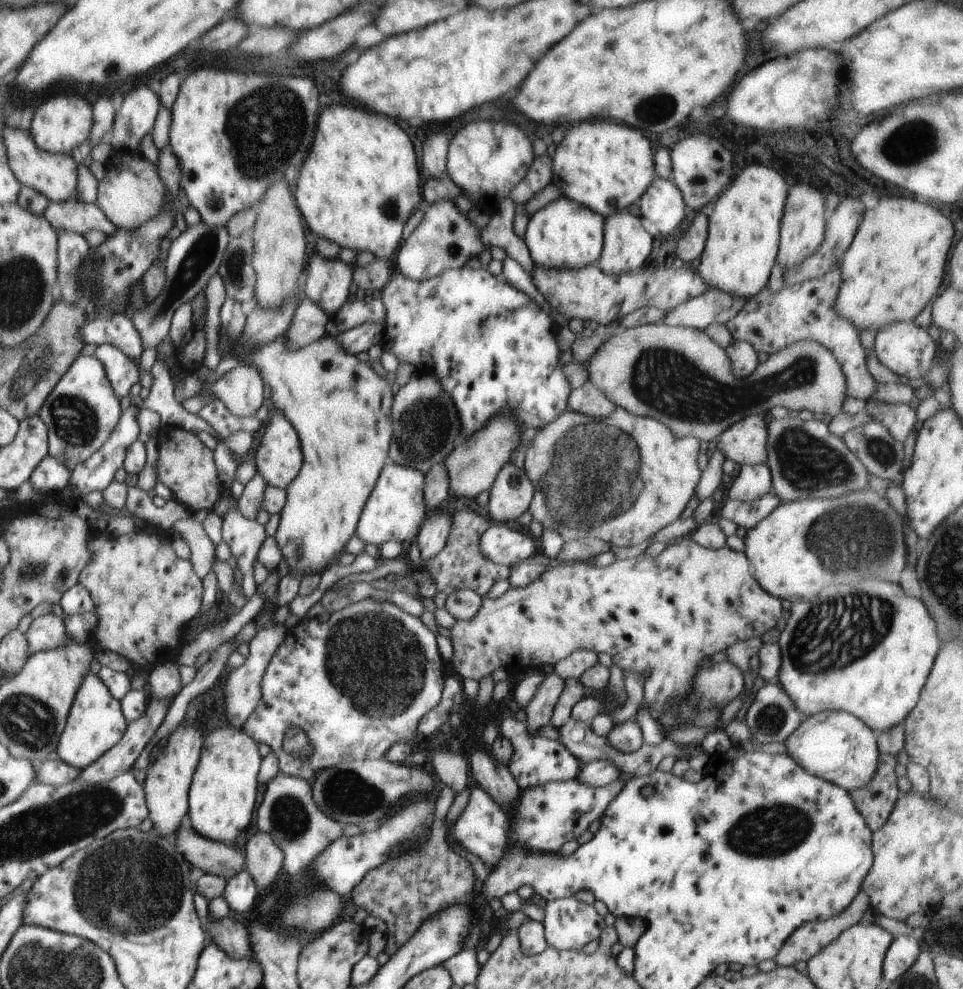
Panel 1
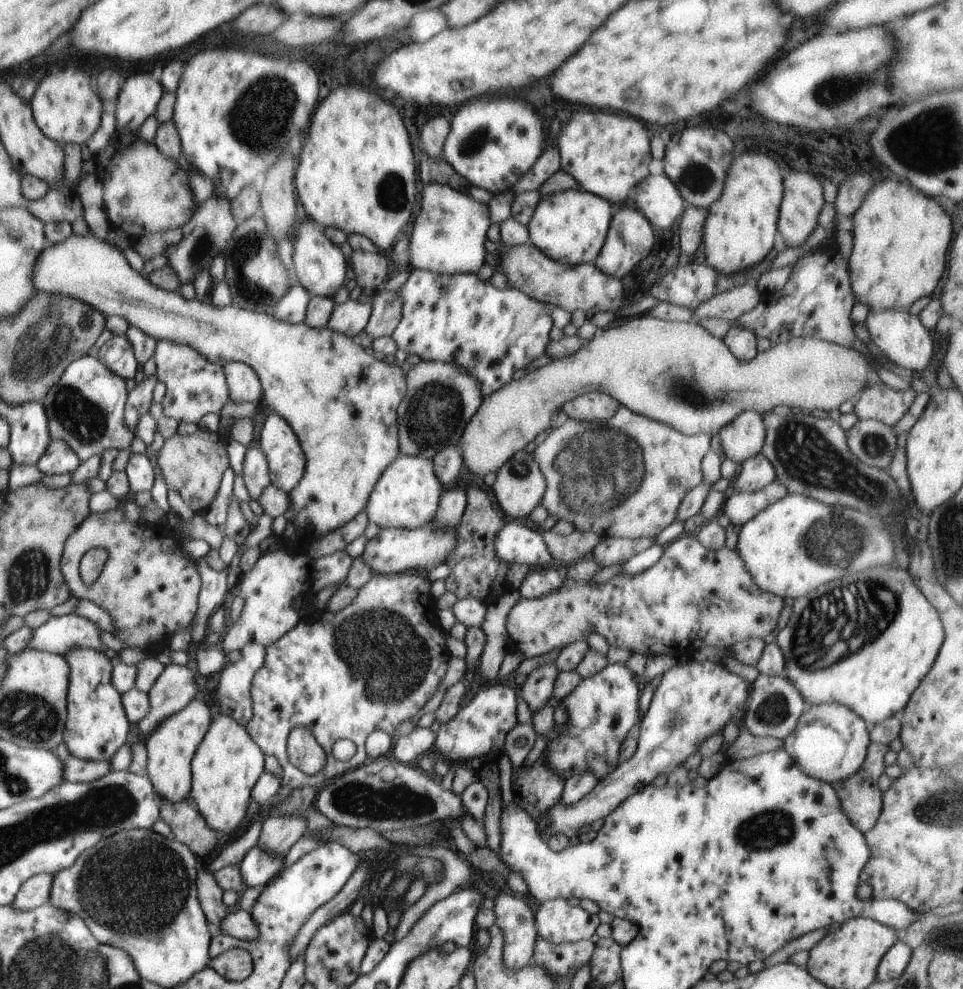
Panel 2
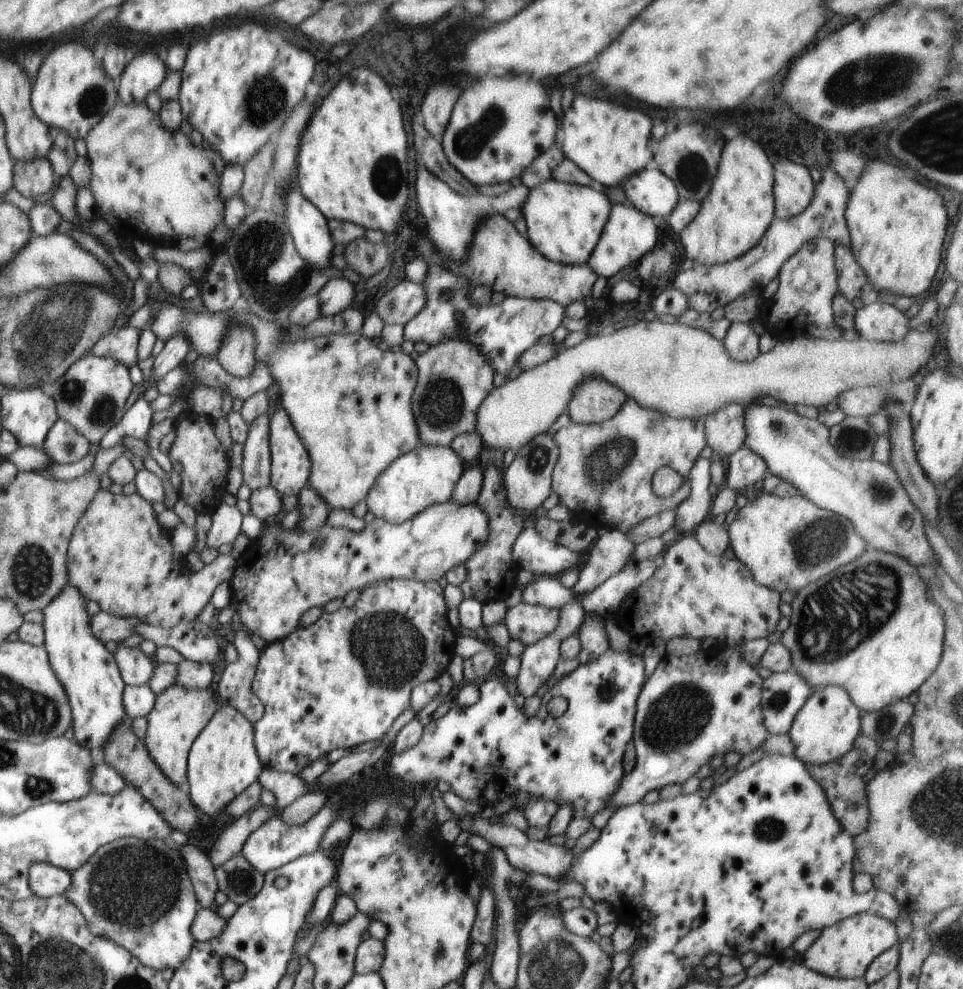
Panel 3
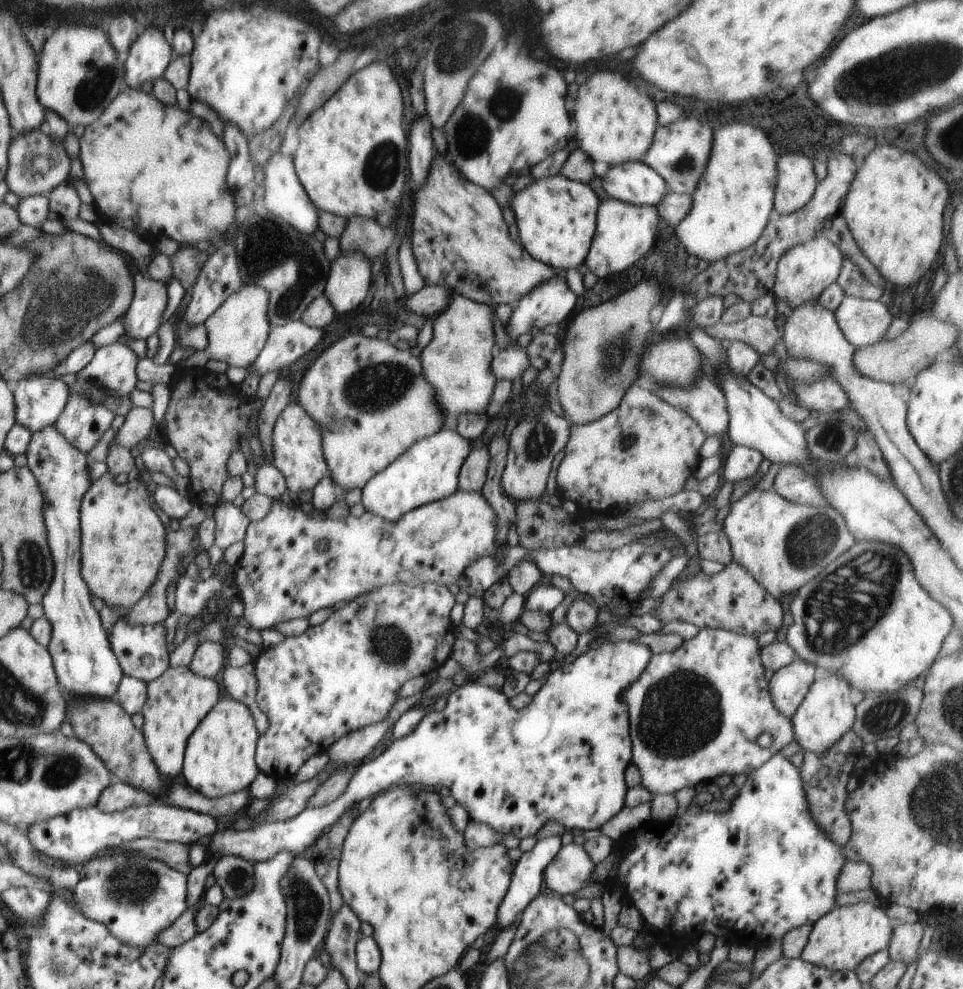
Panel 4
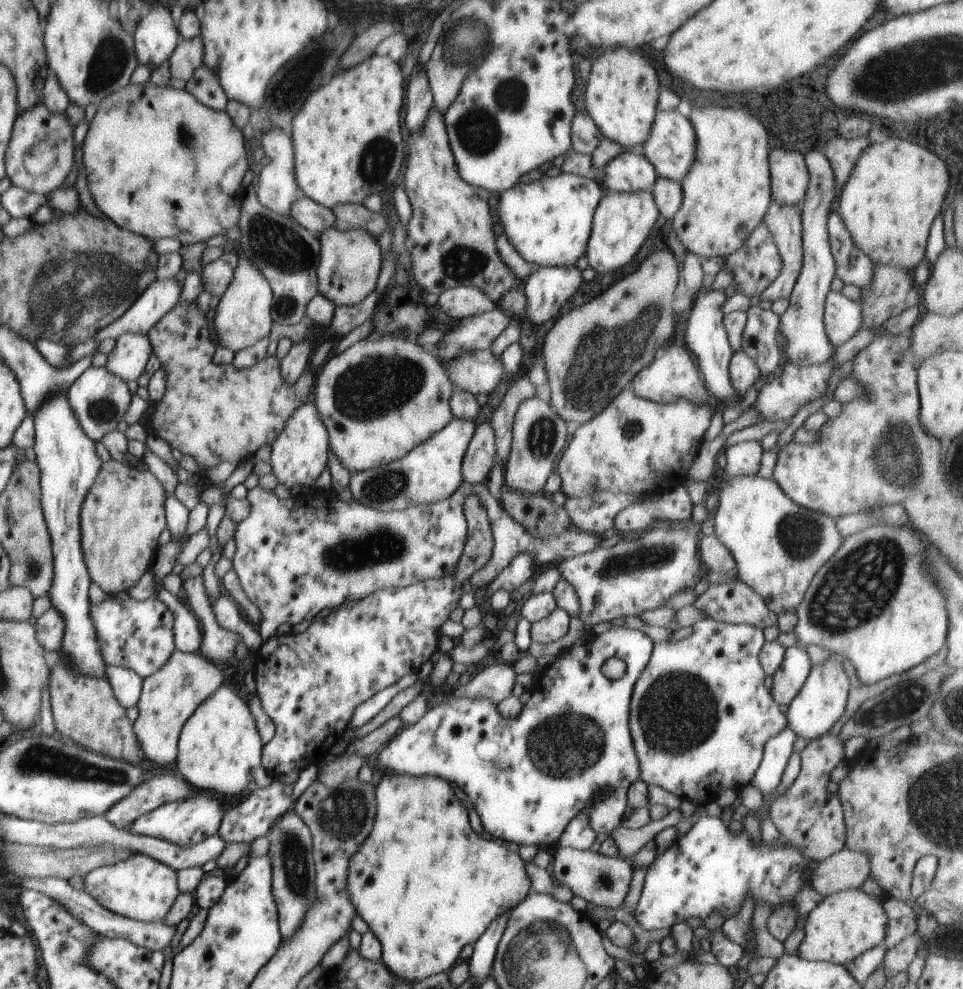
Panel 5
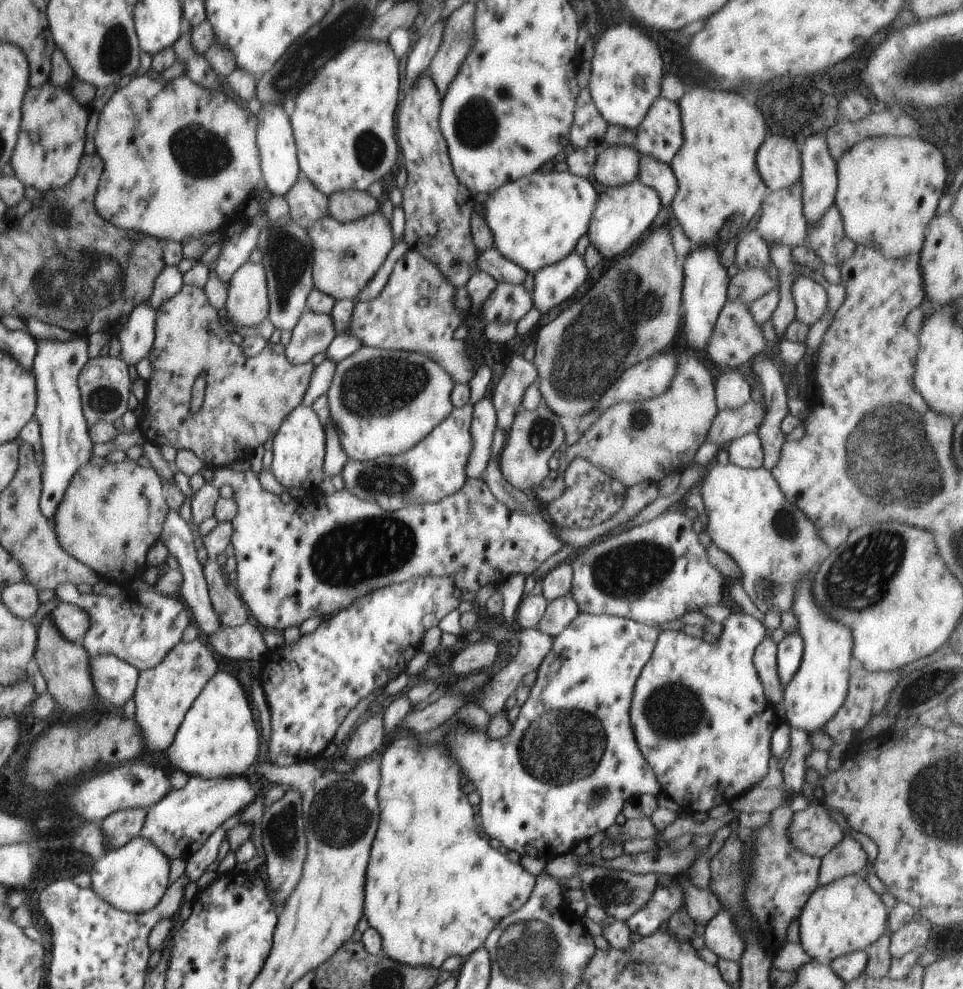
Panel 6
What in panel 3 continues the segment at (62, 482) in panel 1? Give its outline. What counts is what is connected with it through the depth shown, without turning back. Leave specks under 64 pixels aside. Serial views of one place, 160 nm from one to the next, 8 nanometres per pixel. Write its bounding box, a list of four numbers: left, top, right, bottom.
[43,419,90,464]

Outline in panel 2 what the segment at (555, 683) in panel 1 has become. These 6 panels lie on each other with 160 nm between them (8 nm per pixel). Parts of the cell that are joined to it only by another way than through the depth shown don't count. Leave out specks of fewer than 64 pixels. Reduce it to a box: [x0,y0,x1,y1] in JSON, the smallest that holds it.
[522,662,558,710]

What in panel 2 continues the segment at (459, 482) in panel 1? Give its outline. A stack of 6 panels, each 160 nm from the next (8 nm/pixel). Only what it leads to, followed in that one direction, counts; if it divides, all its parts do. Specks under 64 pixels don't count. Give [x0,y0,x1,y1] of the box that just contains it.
[458,313,875,477]

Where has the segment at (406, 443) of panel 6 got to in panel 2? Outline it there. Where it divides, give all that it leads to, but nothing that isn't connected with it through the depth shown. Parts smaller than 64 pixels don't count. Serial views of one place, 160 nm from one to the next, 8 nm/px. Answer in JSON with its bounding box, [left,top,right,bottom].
[31,233,407,538]

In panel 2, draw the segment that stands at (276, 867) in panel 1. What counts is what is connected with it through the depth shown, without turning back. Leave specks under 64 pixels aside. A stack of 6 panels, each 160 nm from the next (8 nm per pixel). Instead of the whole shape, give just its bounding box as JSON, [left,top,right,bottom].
[258,815,307,854]

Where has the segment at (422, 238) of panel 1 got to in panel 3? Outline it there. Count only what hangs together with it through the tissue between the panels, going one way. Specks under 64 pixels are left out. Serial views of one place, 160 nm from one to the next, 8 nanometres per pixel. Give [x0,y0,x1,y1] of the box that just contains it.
[416,161,530,261]

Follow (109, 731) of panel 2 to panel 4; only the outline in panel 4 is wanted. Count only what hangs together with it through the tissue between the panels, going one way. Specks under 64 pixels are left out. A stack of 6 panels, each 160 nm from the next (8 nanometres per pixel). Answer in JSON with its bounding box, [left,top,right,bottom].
[25,425,124,699]

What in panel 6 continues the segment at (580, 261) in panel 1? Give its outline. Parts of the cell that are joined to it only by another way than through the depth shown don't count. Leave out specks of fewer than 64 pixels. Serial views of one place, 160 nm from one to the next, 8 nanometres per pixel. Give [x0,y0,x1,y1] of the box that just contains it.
[485,171,599,273]

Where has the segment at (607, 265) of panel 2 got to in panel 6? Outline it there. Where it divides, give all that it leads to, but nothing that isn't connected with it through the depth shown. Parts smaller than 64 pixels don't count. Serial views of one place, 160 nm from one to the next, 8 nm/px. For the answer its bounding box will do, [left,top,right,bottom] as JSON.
[587,179,661,263]

